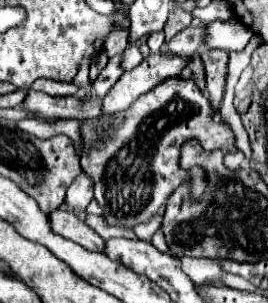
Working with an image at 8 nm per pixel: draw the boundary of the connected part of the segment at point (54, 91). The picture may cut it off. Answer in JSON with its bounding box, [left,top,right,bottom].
[32,80,80,96]

